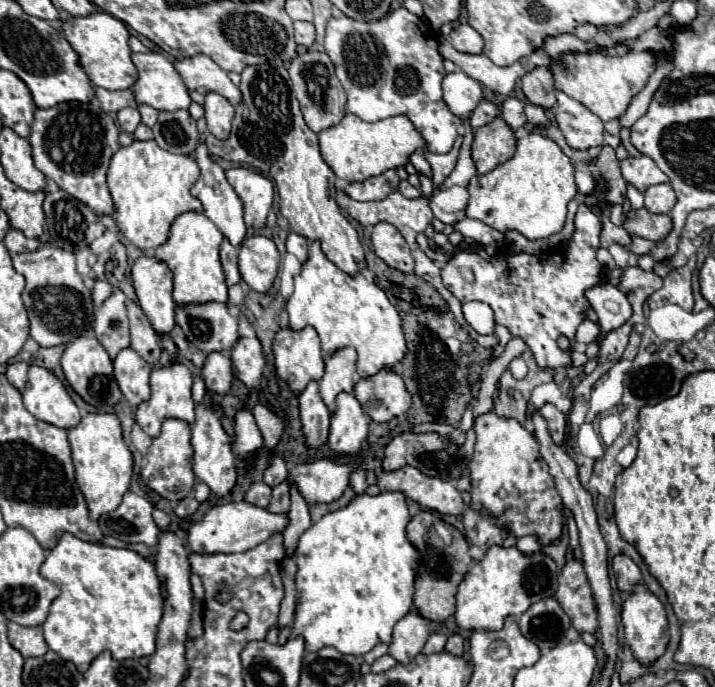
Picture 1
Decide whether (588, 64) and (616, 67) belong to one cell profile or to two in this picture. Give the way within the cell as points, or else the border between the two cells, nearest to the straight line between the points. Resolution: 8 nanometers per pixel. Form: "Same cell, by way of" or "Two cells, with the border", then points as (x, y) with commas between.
Same cell, by way of (602, 75)

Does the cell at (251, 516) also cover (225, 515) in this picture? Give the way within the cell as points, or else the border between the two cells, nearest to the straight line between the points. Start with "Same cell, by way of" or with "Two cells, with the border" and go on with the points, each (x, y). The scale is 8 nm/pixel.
Same cell, by way of (238, 516)

